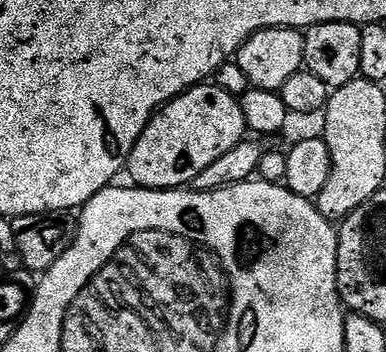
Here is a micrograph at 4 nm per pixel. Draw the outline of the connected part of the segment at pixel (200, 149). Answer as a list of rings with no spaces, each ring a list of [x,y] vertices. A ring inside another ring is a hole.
[[[215,82],[197,84],[153,113],[149,124],[131,150],[127,176],[129,172],[130,178],[133,179],[130,181],[138,188],[184,189],[186,186],[192,185],[193,180],[199,178],[199,174],[203,174],[203,170],[207,170],[207,166],[211,166],[211,162],[223,158],[223,154],[227,154],[227,150],[231,150],[241,143],[246,136],[247,129],[240,99],[227,94],[227,90],[223,90]]]

